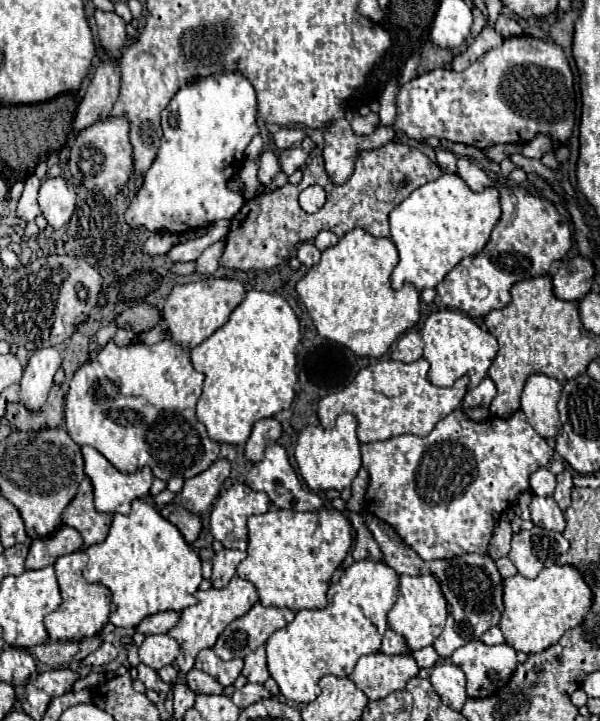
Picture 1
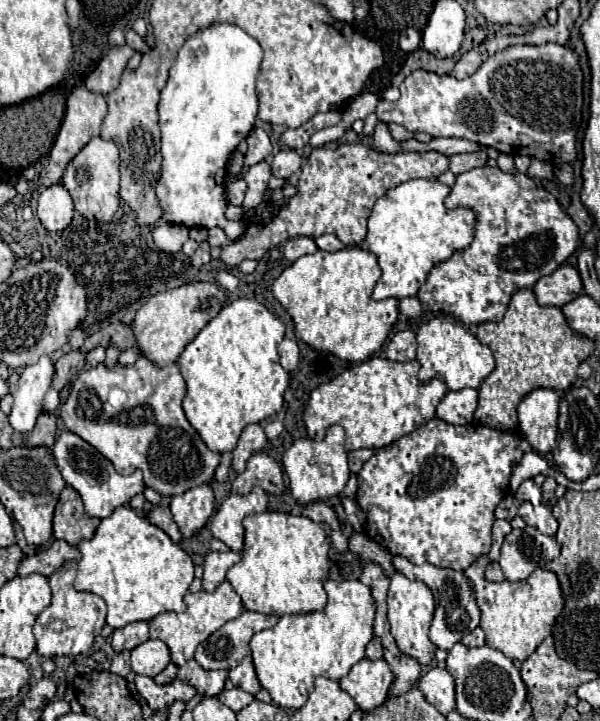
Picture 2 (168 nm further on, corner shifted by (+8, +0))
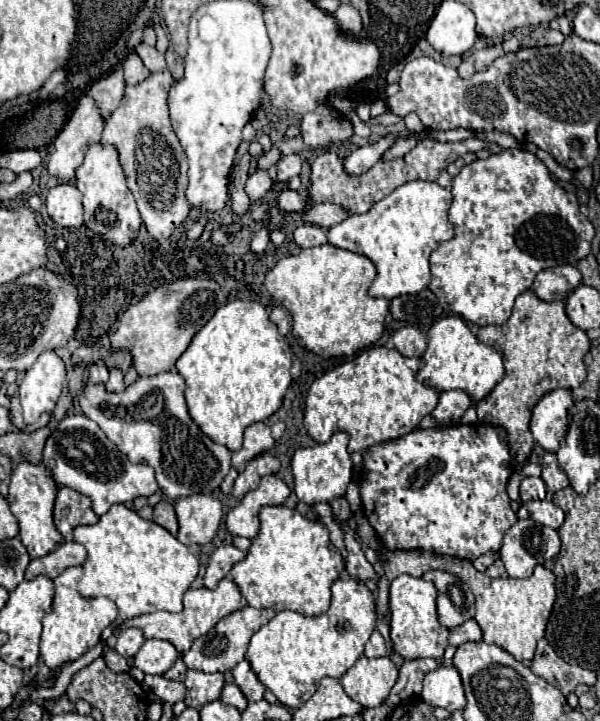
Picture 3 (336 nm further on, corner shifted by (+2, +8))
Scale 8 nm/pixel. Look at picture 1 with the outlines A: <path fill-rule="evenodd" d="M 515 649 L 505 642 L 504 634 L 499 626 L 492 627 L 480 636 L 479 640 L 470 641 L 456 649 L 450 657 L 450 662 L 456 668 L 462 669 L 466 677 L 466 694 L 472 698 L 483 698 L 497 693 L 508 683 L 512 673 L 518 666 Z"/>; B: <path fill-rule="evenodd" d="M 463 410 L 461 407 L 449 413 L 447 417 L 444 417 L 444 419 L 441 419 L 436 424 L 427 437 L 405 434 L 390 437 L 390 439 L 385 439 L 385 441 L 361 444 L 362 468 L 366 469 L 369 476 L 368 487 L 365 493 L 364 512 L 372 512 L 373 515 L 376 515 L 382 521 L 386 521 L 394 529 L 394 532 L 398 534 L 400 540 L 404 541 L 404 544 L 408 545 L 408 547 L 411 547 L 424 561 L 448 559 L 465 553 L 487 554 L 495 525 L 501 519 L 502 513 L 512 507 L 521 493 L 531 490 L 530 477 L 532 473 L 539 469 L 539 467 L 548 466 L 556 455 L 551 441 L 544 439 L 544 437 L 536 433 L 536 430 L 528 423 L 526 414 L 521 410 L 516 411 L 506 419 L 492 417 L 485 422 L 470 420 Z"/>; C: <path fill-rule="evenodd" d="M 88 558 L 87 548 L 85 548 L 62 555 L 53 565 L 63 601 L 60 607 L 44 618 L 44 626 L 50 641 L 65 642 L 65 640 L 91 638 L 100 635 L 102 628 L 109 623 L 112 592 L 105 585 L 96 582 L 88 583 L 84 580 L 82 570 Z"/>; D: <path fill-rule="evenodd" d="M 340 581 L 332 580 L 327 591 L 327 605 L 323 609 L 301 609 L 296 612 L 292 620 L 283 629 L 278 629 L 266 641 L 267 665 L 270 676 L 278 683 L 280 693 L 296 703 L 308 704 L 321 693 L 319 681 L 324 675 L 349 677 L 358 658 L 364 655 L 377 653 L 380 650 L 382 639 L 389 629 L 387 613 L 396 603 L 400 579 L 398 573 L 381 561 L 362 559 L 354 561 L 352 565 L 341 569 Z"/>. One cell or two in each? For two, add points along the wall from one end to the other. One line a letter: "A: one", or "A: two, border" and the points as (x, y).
A: two, border (478, 640), (486, 644), (504, 643)
B: one
C: one
D: one

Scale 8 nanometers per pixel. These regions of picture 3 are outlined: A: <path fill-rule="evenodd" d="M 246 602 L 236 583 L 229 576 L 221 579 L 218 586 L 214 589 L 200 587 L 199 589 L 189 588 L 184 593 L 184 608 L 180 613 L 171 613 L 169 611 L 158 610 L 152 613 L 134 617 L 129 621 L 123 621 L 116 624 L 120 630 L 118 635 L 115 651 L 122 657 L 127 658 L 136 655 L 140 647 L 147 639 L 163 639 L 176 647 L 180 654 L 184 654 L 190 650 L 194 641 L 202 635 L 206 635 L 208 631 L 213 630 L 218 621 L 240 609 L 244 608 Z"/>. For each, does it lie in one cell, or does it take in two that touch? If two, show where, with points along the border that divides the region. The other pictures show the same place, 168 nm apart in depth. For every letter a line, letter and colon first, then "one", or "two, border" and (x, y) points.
A: two, border (120, 630), (126, 626), (137, 626), (146, 639)

